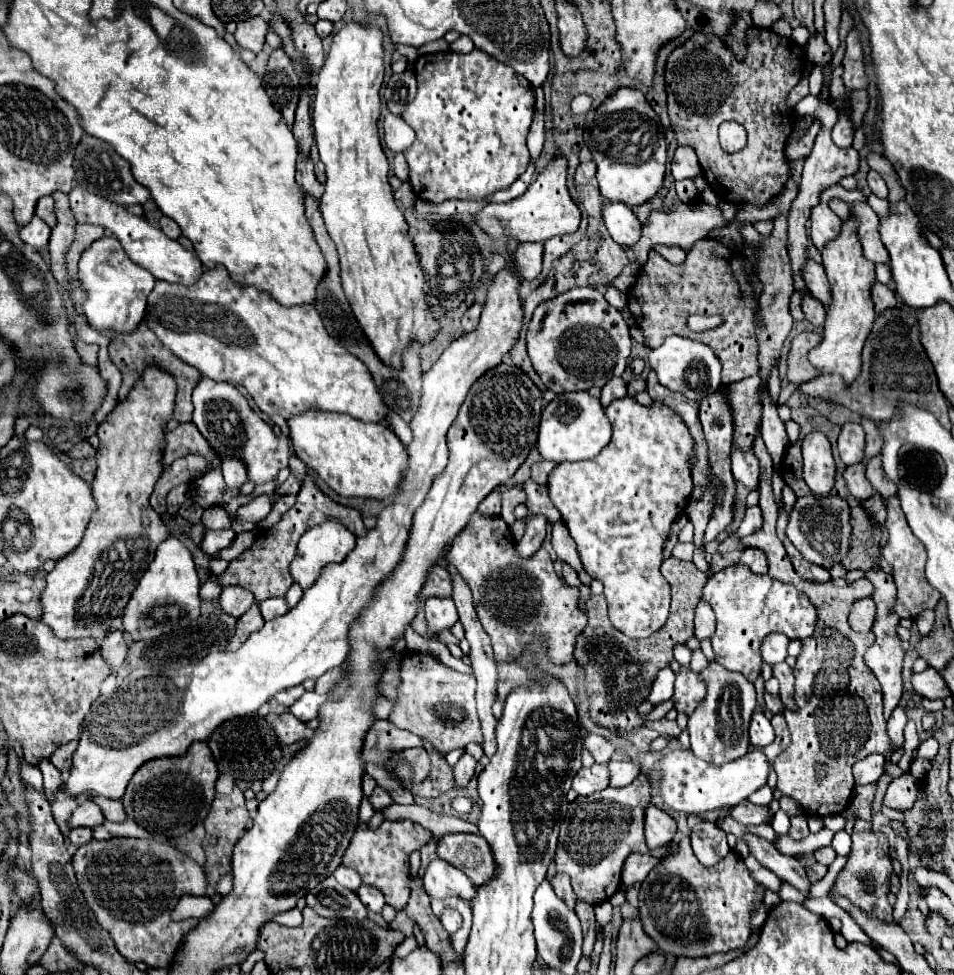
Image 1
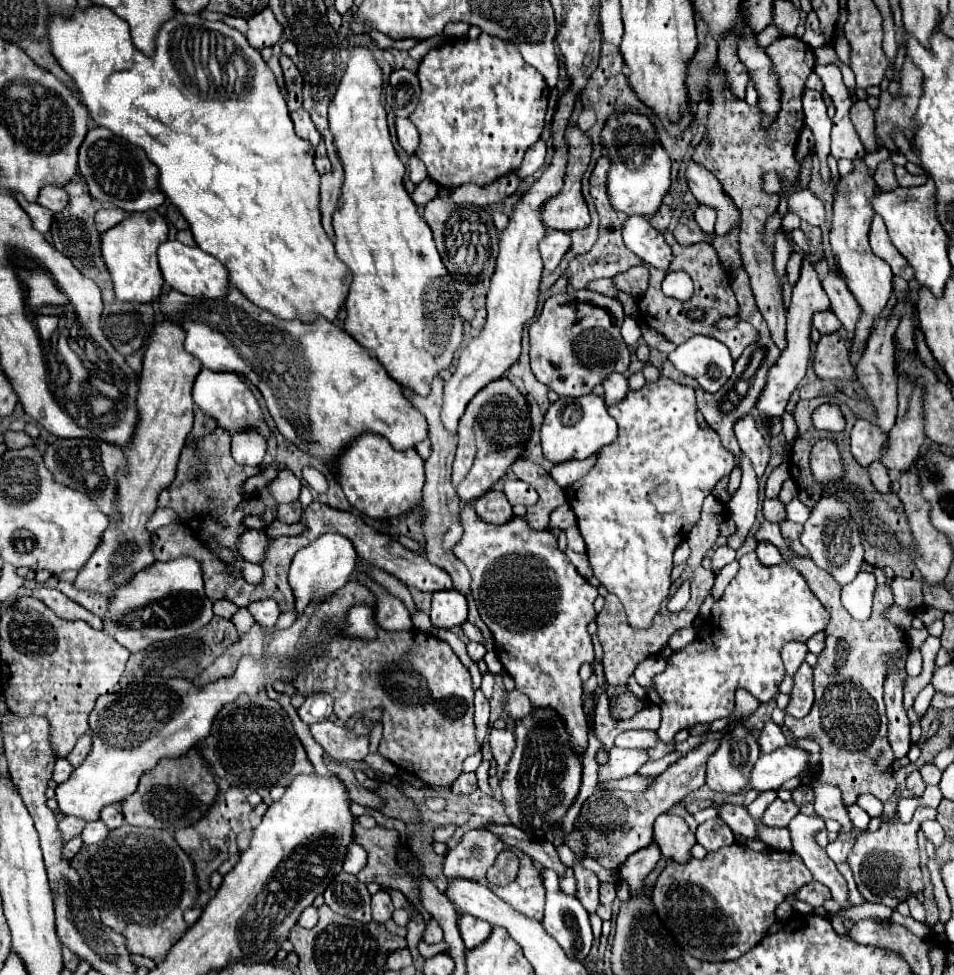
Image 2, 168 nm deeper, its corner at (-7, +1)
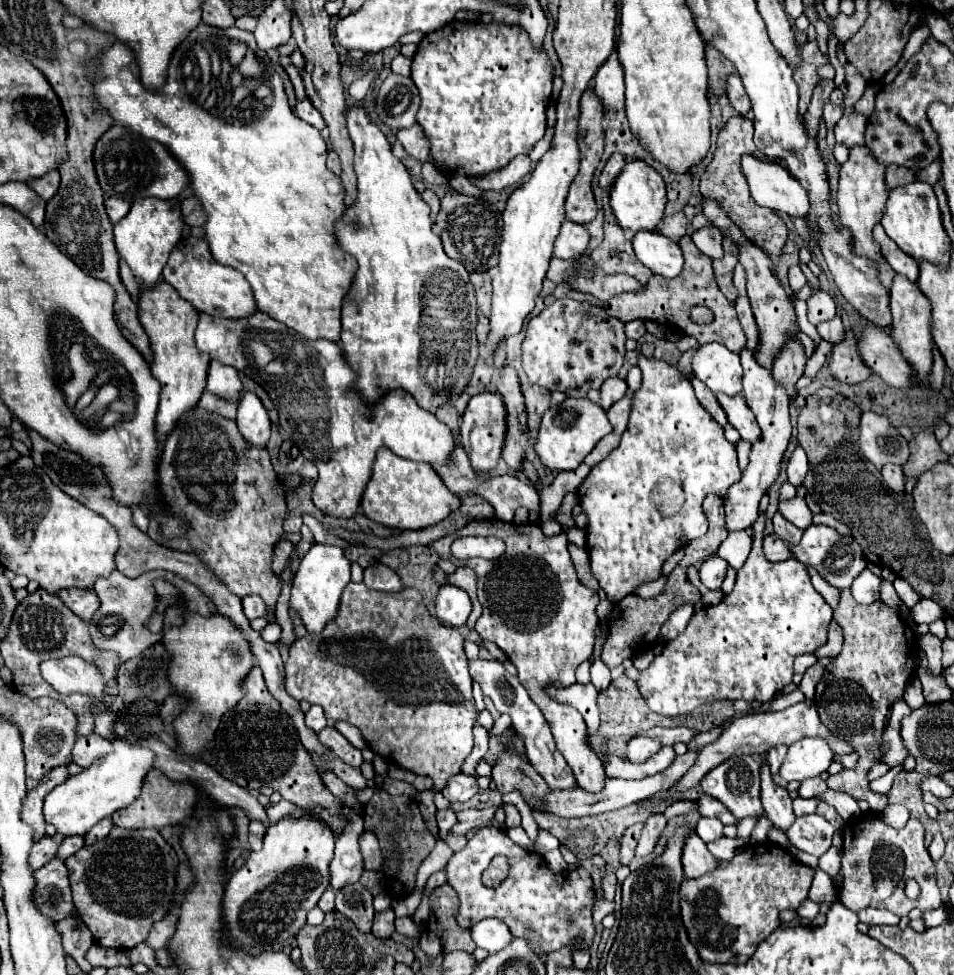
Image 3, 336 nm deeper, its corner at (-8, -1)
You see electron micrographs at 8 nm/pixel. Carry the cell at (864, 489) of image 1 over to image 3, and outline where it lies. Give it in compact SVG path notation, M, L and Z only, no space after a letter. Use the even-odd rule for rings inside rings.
M888 464L882 468L882 478L888 484L888 488L892 492L902 492L904 490L904 474L902 474L902 466L896 464Z

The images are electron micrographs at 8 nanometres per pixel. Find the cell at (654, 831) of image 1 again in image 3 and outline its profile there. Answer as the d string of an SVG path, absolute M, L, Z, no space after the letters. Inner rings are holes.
M690 834L682 848L682 868L686 878L700 878L716 868L716 858L708 852L706 844L698 838L698 834Z

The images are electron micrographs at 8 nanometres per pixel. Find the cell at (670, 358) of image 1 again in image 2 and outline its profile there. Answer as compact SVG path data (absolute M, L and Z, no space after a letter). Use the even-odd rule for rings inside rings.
M695 336L669 354L673 366L695 378L707 392L717 392L733 374L729 348L709 336Z

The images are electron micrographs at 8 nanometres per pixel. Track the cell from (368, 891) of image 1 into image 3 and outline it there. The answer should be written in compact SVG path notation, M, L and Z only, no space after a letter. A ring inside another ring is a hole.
M388 908L384 912L376 912L374 916L374 926L372 926L372 934L378 938L390 938L390 934L394 932L394 910Z

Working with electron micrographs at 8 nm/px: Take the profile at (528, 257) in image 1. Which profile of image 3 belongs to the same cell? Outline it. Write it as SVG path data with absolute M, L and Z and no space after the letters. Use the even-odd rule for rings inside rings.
M564 220L560 234L554 242L554 256L560 260L570 260L586 250L588 240L590 240L590 236L582 224L574 224L570 220Z

